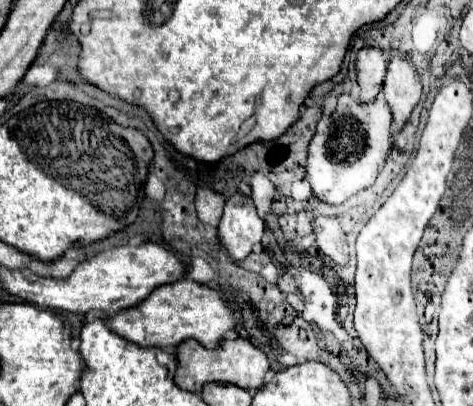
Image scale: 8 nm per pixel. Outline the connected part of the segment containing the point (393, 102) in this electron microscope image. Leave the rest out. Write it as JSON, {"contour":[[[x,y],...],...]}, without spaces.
{"contour":[[[395,55],[389,61],[383,95],[393,115],[391,135],[395,137],[403,131],[411,111],[415,109],[421,97],[421,75],[417,73],[407,55]]]}

